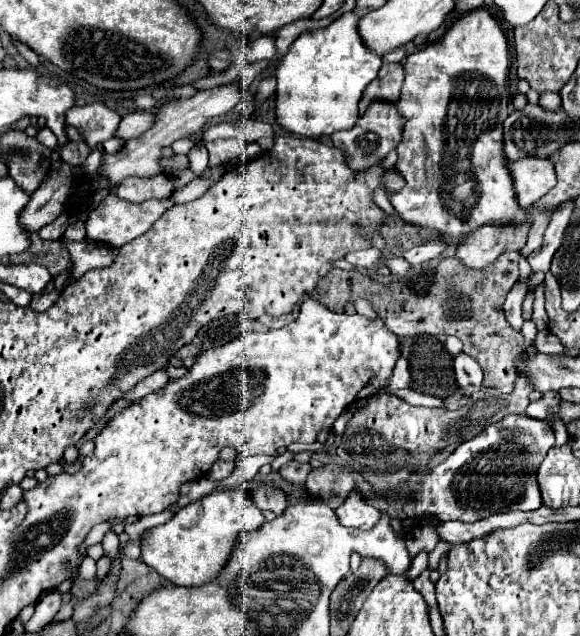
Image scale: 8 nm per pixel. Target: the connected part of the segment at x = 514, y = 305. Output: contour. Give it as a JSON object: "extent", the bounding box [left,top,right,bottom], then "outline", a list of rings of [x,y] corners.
{"extent":[504,283,526,331],"outline":[[[516,283],[512,287],[512,291],[508,293],[506,301],[504,301],[504,315],[506,315],[506,321],[510,323],[512,329],[520,331],[524,319],[522,319],[522,301],[524,301],[524,295],[526,295],[526,283]]]}

